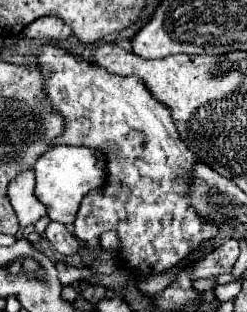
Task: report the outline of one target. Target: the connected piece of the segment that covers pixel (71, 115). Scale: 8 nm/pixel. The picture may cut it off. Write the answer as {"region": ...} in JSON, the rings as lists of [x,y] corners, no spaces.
{"region":[[[44,45],[38,53],[38,65],[46,75],[48,99],[54,109],[66,119],[66,131],[56,139],[56,145],[86,145],[102,149],[108,157],[108,183],[102,191],[94,191],[82,201],[82,211],[74,221],[74,235],[84,241],[86,247],[96,249],[100,243],[100,233],[116,229],[122,239],[120,257],[130,261],[130,265],[142,269],[144,273],[162,273],[188,255],[206,239],[218,235],[214,225],[202,221],[202,217],[190,207],[188,185],[184,183],[182,173],[188,173],[196,157],[188,147],[178,139],[170,111],[152,99],[150,91],[144,89],[144,83],[138,77],[118,77],[106,69],[94,67],[88,61],[76,59],[74,55],[58,49],[56,45]]]}

